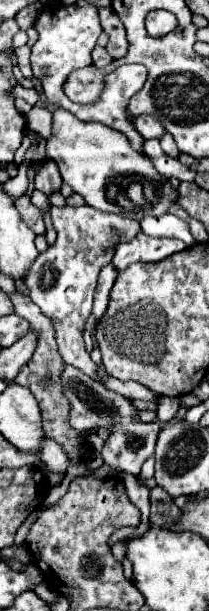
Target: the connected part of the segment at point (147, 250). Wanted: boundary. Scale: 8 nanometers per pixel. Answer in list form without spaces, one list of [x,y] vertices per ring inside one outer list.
[[[143,231],[137,233],[131,241],[119,245],[119,249],[115,249],[115,257],[113,257],[113,265],[123,271],[129,263],[137,263],[137,261],[163,261],[165,257],[183,251],[187,245],[179,239],[157,239],[157,237],[149,237]]]

